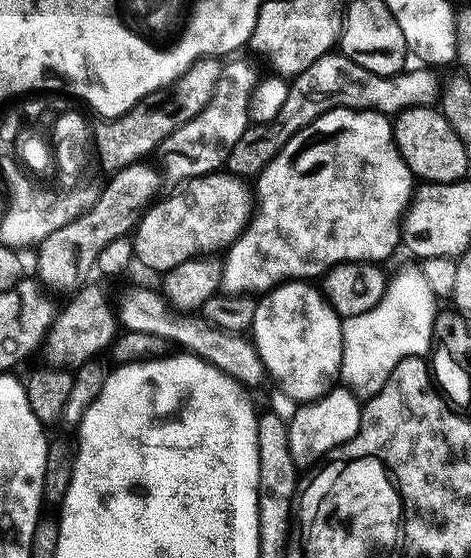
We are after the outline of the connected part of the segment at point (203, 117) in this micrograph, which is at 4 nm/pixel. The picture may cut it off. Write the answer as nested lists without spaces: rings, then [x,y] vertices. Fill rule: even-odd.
[[[232,58],[221,67],[218,74],[218,86],[214,86],[214,94],[208,105],[204,107],[190,122],[178,126],[174,134],[170,134],[161,142],[158,149],[160,164],[158,168],[165,177],[175,182],[187,182],[196,176],[206,176],[209,172],[223,169],[228,163],[230,150],[234,150],[234,142],[242,138],[247,130],[248,103],[252,100],[252,91],[256,88],[256,72],[244,60]]]

